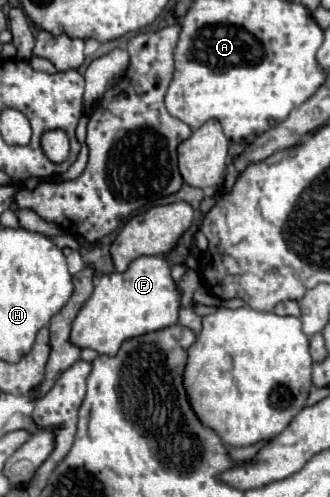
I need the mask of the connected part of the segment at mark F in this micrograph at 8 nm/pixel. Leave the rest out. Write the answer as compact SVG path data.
M142 256L142 258L136 258L128 266L126 272L112 272L112 274L106 274L96 280L92 296L88 298L88 302L84 304L84 308L78 312L76 320L72 322L70 340L78 348L92 348L98 354L114 356L124 340L176 324L178 308L180 308L180 292L176 290L174 282L170 278L168 260L164 256Z

